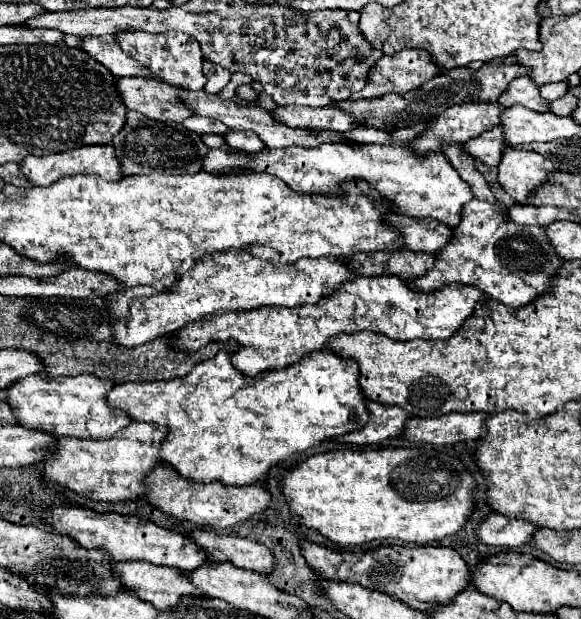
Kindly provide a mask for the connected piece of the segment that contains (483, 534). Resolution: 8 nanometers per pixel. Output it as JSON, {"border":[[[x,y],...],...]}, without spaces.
{"border":[[[490,514],[480,528],[476,530],[480,542],[490,546],[502,546],[502,548],[516,548],[522,544],[528,544],[538,528],[534,524],[528,524],[524,520],[508,518],[502,514]]]}

